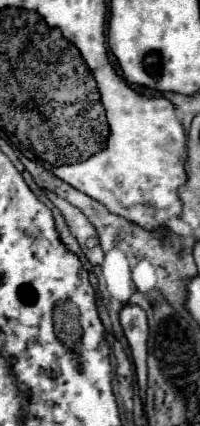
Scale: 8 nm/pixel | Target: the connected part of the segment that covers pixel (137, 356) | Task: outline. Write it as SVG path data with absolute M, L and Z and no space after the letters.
M128 303L120 311L120 323L132 351L140 393L144 393L146 391L146 341L149 337L146 311L140 305Z

